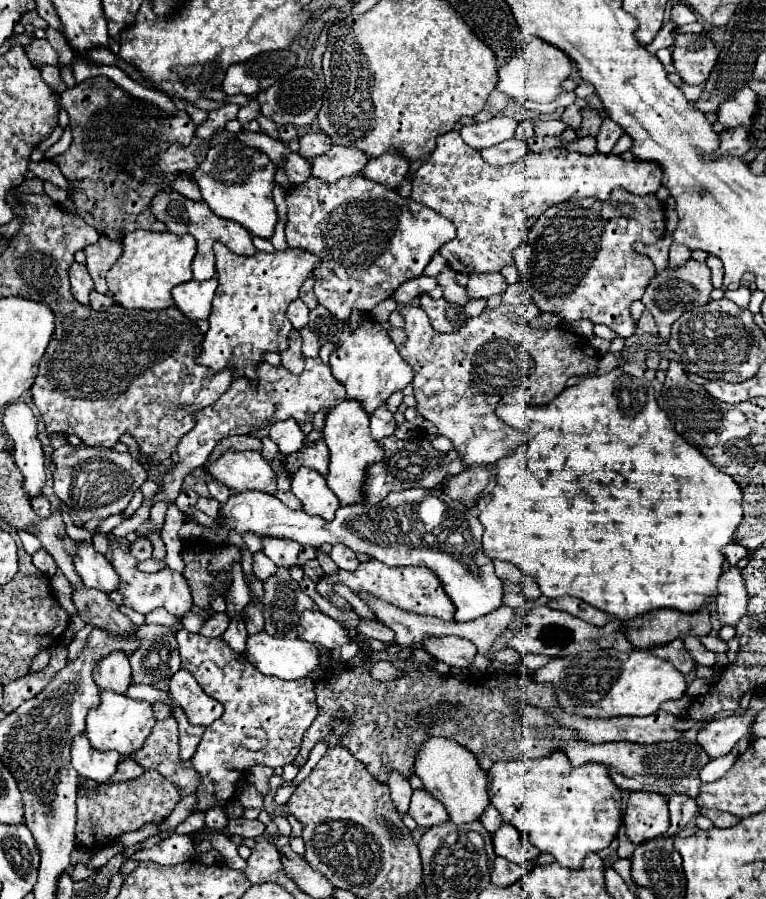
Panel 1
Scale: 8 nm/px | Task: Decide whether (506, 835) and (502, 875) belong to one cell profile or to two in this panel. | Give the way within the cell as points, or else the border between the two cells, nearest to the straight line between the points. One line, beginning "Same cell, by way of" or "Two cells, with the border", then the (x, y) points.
Two cells, with the border (496, 856), (502, 856), (503, 858), (509, 860), (509, 862), (514, 862), (515, 864), (521, 866), (530, 866)

